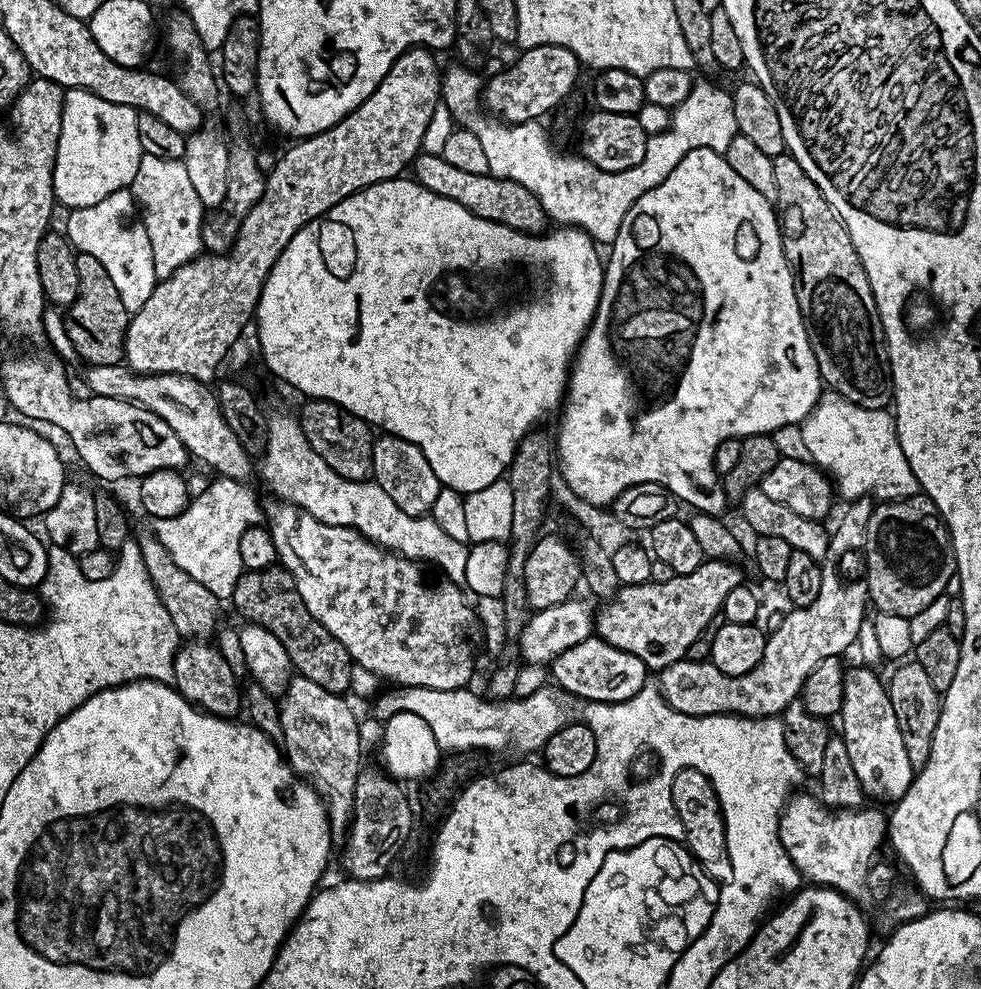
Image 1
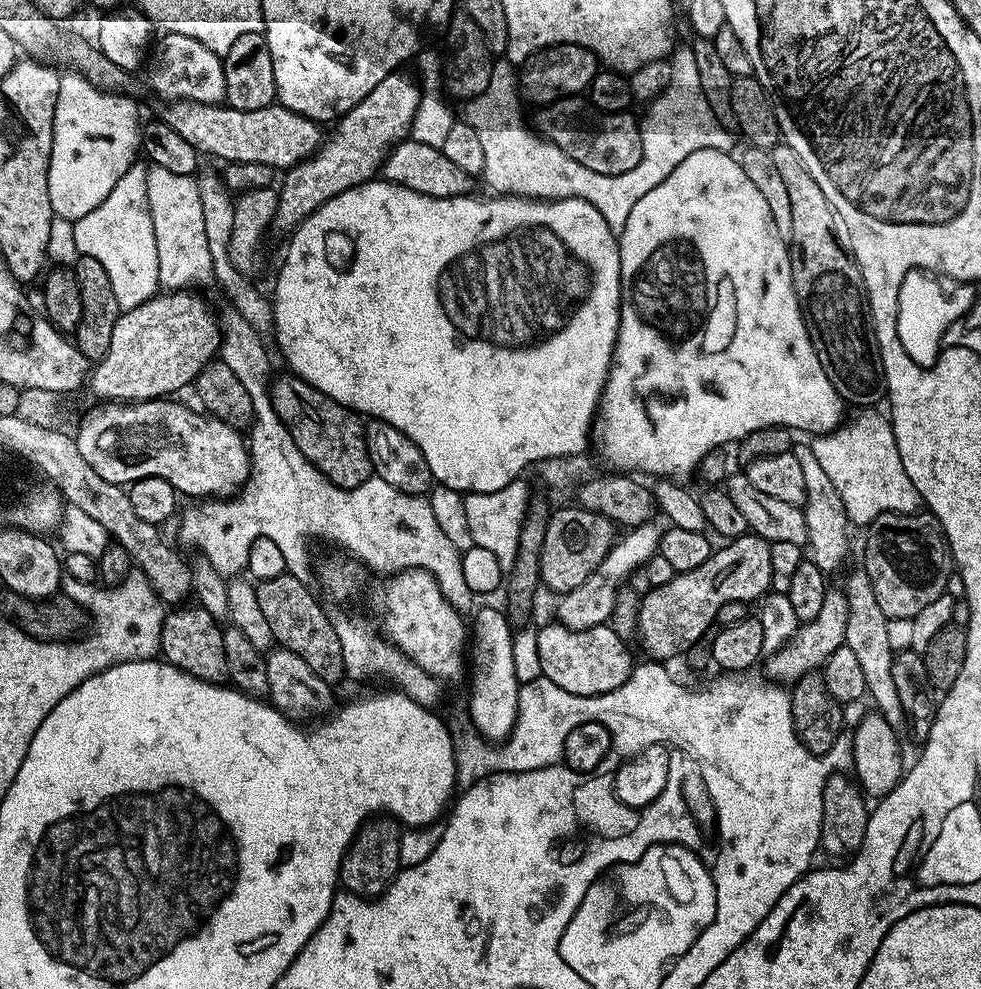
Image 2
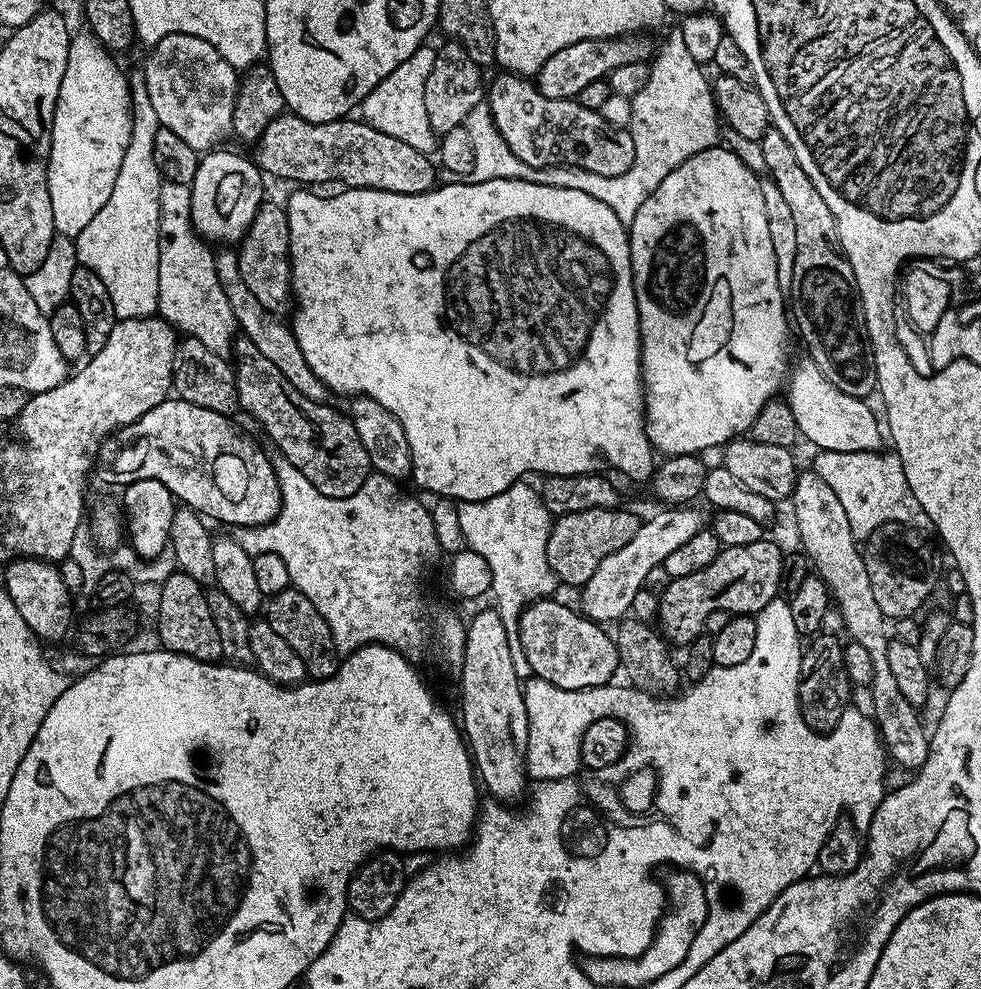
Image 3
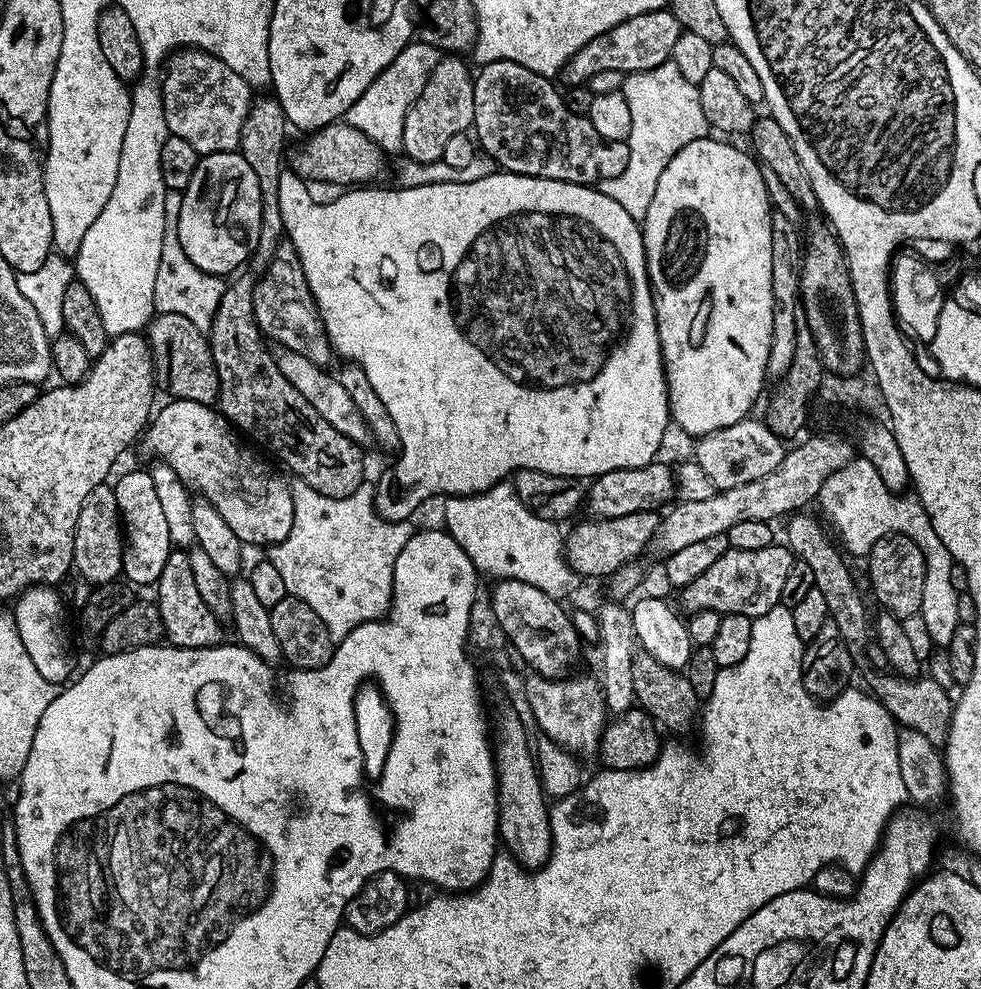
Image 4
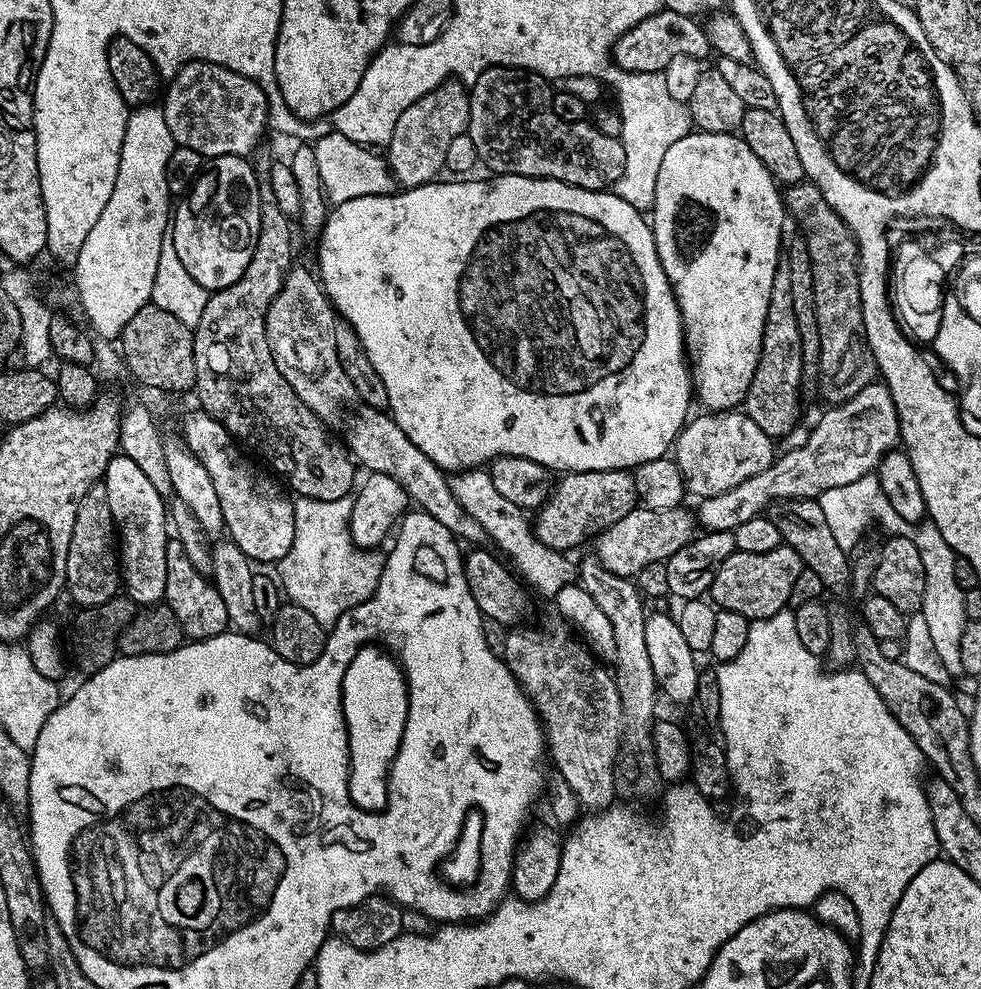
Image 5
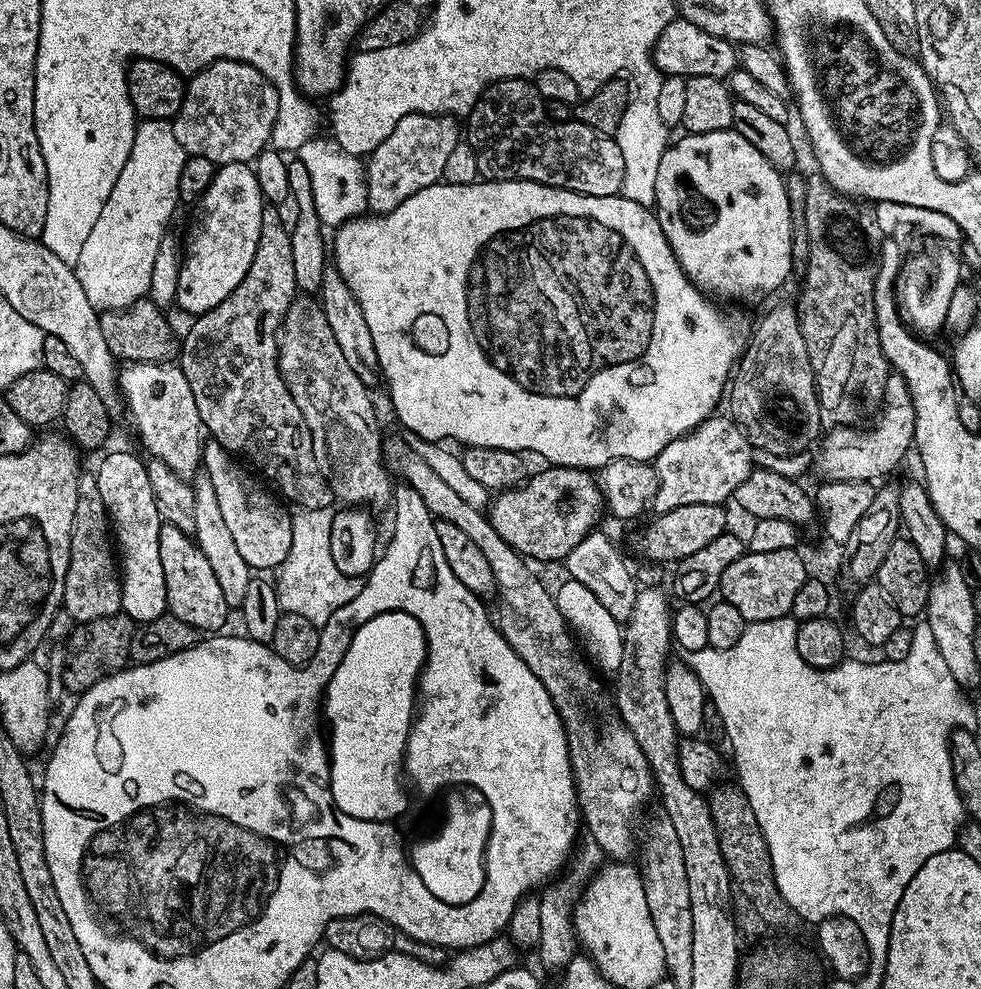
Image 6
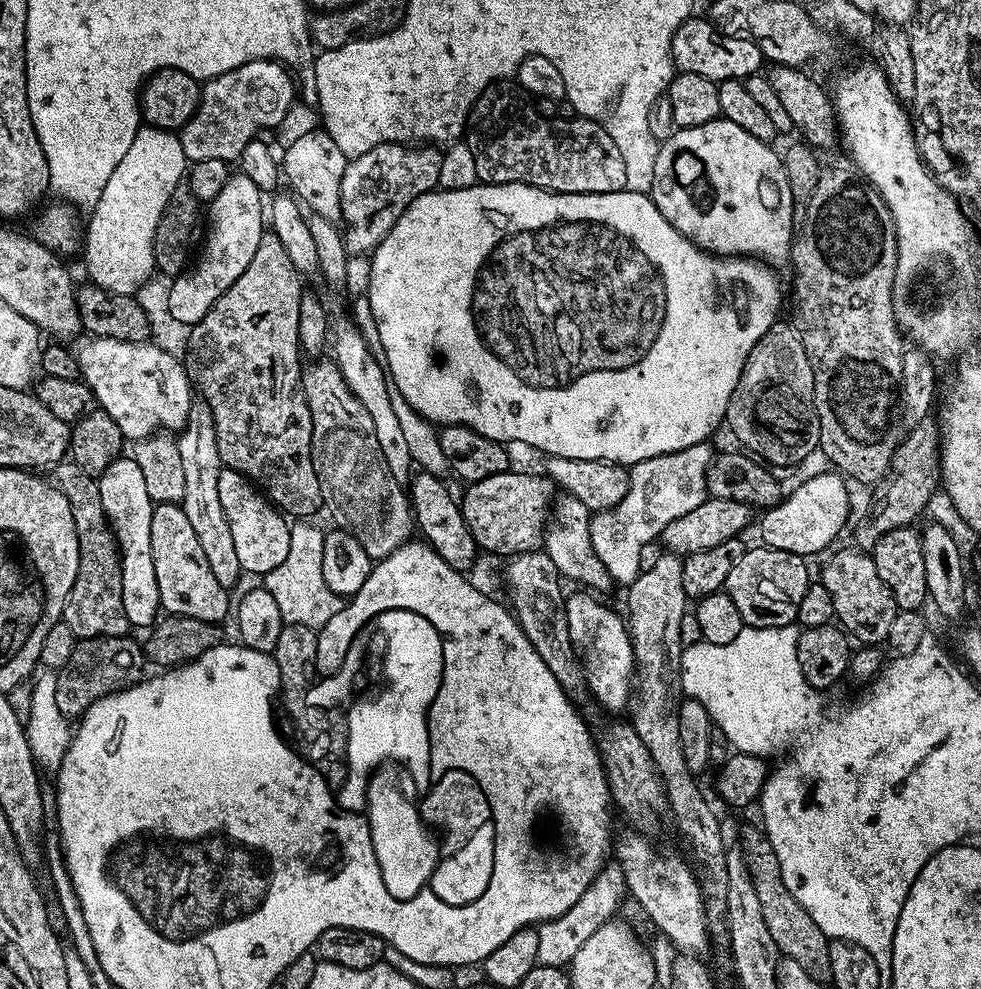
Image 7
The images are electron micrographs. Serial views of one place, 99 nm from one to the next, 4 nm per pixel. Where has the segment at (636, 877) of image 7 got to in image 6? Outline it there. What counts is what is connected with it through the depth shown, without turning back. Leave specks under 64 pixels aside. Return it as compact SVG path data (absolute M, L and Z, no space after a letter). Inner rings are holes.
M385 439L382 444L382 459L389 473L395 474L397 477L400 475L399 479L403 483L414 486L414 490L418 494L422 494L425 508L431 510L436 520L445 520L458 526L458 530L463 530L470 537L470 542L475 542L478 550L482 550L486 562L490 562L490 570L494 570L494 578L496 579L495 595L500 596L500 620L498 616L500 633L504 635L506 642L510 642L514 654L518 654L518 658L522 658L522 662L526 662L526 666L530 666L532 673L540 679L542 686L546 686L552 704L560 715L560 721L564 723L564 734L568 741L568 753L572 763L572 777L576 783L578 812L582 820L584 816L584 824L588 827L589 834L592 835L589 836L591 843L600 846L605 857L611 858L613 861L631 861L634 856L634 849L638 844L638 836L636 840L635 834L632 833L632 823L636 820L636 811L647 802L651 792L653 795L652 770L646 762L634 734L630 734L628 727L621 724L619 719L612 718L608 724L608 736L600 736L594 708L603 702L604 696L600 693L599 682L596 681L595 674L597 675L597 673L593 671L589 661L583 655L580 657L576 653L577 641L566 623L565 613L564 616L560 613L560 608L556 605L555 598L548 593L547 586L532 573L533 565L520 553L515 552L506 542L502 542L502 538L494 530L492 523L488 521L487 515L470 506L453 487L442 482L442 479L438 478L438 475L430 470L430 466L411 448L407 439Z

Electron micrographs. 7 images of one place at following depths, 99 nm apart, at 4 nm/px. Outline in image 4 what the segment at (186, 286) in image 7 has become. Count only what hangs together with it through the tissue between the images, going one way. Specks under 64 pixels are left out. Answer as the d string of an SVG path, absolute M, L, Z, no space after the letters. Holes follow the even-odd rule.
M239 151L205 153L200 157L189 186L183 191L176 233L182 250L194 266L198 266L204 273L222 278L232 271L235 273L238 270L236 268L243 263L245 265L251 259L256 250L258 234L261 233L261 214L261 190L258 178Z

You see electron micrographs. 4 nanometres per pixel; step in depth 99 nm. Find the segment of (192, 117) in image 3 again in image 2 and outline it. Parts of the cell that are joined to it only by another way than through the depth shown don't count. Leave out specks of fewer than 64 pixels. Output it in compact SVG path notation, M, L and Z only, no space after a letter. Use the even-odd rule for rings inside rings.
M164 32L161 37L151 45L146 60L148 84L161 96L161 101L187 100L190 104L223 105L226 94L223 59L216 56L214 50L202 46L198 38L173 32Z

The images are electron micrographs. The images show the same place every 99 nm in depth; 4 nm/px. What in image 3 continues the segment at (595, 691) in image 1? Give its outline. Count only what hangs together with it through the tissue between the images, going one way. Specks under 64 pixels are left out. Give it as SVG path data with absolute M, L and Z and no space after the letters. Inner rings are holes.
M543 598L524 608L520 618L522 650L530 662L532 675L568 691L608 684L620 668L620 655L613 633L577 612L559 604L556 598Z

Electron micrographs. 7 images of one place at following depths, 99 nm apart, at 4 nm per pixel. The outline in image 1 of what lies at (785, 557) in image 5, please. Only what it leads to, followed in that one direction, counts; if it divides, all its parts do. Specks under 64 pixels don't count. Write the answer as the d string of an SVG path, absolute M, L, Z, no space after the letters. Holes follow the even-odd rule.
M705 559L698 570L690 570L685 576L674 576L670 582L655 584L649 582L640 585L623 585L618 588L616 596L601 603L594 616L594 632L601 640L610 642L610 646L618 646L618 650L626 650L634 654L634 658L642 658L644 665L650 670L659 670L674 662L685 659L687 650L707 628L707 623L721 611L726 596L742 584L740 572L735 563L727 559Z

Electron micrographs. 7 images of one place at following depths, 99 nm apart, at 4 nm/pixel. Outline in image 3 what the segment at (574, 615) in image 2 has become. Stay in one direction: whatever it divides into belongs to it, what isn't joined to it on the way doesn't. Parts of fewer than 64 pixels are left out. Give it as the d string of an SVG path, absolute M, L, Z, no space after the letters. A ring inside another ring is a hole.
M664 506L661 512L653 514L649 520L645 519L641 523L638 534L622 546L622 550L614 550L614 554L606 554L602 558L602 563L594 574L590 574L587 584L583 585L584 608L589 620L597 622L619 622L632 611L634 594L643 588L643 582L649 569L663 564L666 558L670 558L673 550L678 550L689 538L694 538L694 534L702 531L706 524L706 516L696 509L696 506Z

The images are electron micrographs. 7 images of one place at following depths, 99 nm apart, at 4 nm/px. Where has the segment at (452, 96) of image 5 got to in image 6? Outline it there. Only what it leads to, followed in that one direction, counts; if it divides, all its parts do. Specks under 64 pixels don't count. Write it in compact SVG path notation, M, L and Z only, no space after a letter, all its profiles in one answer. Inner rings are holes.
M406 114L406 118L402 118L402 122L394 126L394 130L390 130L390 138L386 138L382 146L374 149L366 160L365 184L368 191L368 208L373 213L379 214L394 210L402 206L406 198L418 194L418 190L426 190L432 184L441 183L446 170L446 158L454 150L454 146L462 140L461 125L459 128L456 124L459 123L457 117L454 116Z

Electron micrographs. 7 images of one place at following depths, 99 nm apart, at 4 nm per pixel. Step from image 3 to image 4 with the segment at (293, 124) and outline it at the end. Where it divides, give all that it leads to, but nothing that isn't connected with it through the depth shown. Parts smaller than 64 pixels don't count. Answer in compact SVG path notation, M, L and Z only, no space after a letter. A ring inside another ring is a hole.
M337 122L335 124L327 124L324 128L318 128L315 132L311 133L307 138L304 138L304 141L297 146L296 149L291 149L290 152L290 168L291 171L295 172L301 180L305 182L313 182L312 180L317 180L320 184L344 184L340 186L368 186L373 182L379 181L376 180L384 172L384 160L386 160L386 154L382 149L379 148L374 142L370 142L370 138L366 138L366 134L362 134L360 130L354 130L354 126L350 126L347 122Z

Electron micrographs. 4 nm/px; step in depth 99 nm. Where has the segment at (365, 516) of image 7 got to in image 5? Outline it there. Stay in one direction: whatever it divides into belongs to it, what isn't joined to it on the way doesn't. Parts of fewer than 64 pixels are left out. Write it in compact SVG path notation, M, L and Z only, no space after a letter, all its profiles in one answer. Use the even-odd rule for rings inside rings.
M293 266L284 273L280 289L268 303L268 311L264 314L264 337L272 353L273 364L278 366L282 378L286 378L296 397L321 422L334 419L358 396L335 350L337 323L337 317L324 295L324 289L320 287L319 279L299 266Z

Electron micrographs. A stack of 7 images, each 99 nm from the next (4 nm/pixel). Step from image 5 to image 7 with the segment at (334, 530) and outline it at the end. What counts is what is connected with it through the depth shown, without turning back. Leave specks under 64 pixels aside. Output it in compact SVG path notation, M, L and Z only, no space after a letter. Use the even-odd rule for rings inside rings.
M296 522L291 529L290 554L286 554L286 562L282 562L282 566L274 566L274 570L262 577L262 587L274 594L274 602L278 602L278 610L285 624L310 626L319 630L326 626L326 622L336 619L345 601L334 594L334 590L326 586L326 578L322 578L324 532L316 529L312 522Z

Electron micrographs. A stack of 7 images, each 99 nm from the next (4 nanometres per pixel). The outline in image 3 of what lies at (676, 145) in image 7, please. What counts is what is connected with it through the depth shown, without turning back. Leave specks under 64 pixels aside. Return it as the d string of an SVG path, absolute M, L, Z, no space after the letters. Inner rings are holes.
M715 146L710 149L702 150L693 157L686 158L681 165L677 166L673 172L666 174L666 178L662 178L662 182L658 186L658 190L654 190L654 194L650 194L650 198L646 198L646 202L642 202L642 206L638 210L638 214L634 214L634 222L628 228L628 241L630 242L630 254L632 255L632 277L634 278L634 298L638 306L638 318L640 319L640 379L644 390L644 427L648 429L648 443L653 449L656 448L665 457L670 456L695 456L704 454L707 448L719 449L728 443L729 440L735 440L741 434L747 433L752 423L758 418L759 412L766 406L768 400L773 399L777 395L776 392L784 384L784 375L788 372L788 328L790 332L790 312L786 307L786 292L781 288L778 282L778 266L774 266L774 246L770 243L770 229L766 223L766 205L762 202L762 186L760 185L761 177L757 173L750 170L750 166L746 166L746 162L742 162L742 158L738 158L734 153L723 146Z

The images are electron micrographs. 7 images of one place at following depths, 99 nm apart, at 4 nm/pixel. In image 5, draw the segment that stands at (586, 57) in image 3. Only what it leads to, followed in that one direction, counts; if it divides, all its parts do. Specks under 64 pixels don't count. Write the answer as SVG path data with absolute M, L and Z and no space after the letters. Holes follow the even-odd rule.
M661 10L638 22L638 26L626 30L626 34L622 34L612 45L610 56L621 73L648 73L663 72L666 66L670 66L671 60L681 54L703 61L704 55L709 55L709 52L708 39L699 19Z

